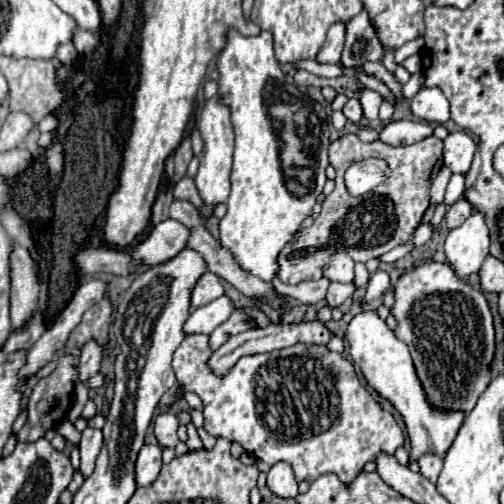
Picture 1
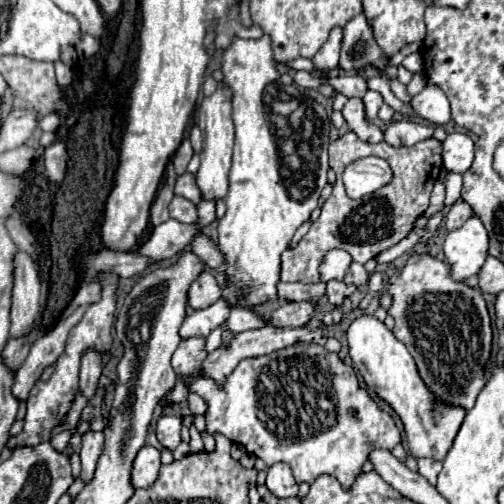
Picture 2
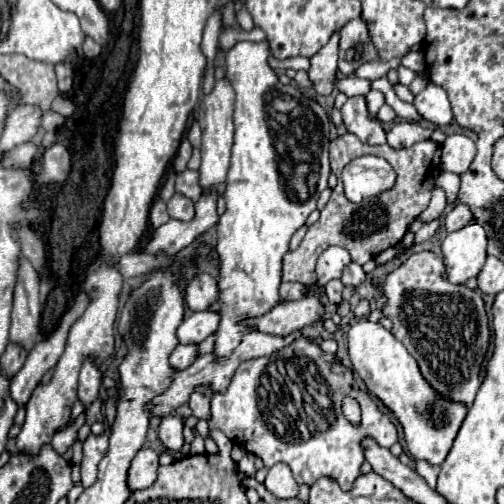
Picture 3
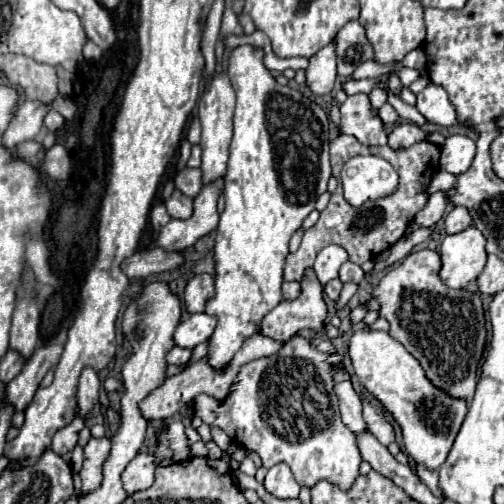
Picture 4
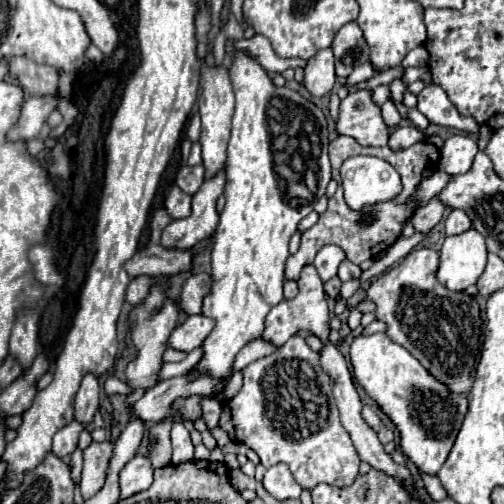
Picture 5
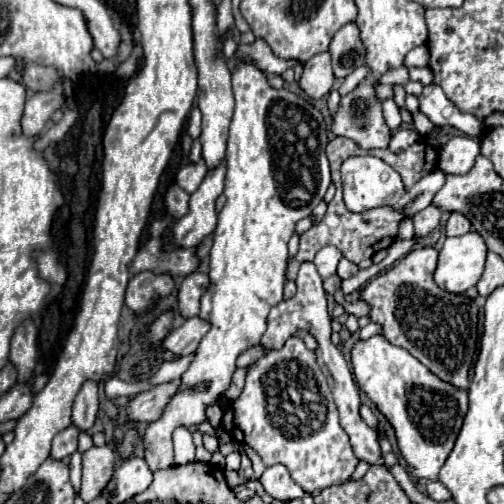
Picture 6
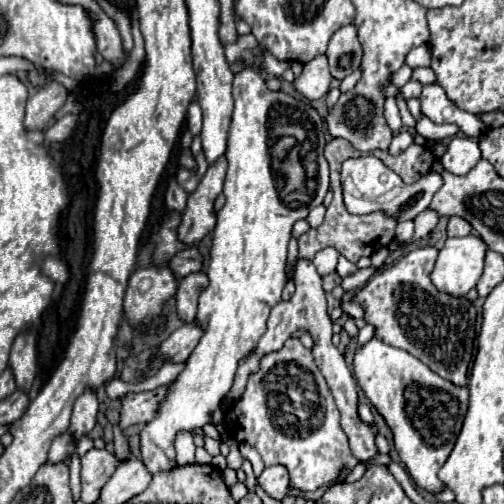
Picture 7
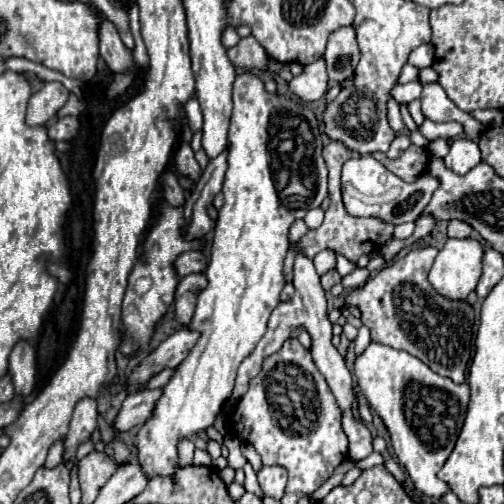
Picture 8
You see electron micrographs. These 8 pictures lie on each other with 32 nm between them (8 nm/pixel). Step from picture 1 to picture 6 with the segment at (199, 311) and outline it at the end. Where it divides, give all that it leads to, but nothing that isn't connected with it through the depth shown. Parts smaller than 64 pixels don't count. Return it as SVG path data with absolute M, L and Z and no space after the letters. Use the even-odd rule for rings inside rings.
M198 316L188 318L180 328L172 330L164 340L164 350L172 350L178 356L186 356L194 352L200 340L208 334L208 320L200 320Z

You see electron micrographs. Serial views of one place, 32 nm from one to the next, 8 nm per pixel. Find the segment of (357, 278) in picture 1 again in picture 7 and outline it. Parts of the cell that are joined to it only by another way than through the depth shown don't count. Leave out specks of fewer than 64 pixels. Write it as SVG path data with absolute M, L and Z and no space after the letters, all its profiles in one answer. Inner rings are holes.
M340 256L336 267L336 272L341 278L353 274L357 269L358 267L356 264L348 261L346 258L344 258L344 256Z

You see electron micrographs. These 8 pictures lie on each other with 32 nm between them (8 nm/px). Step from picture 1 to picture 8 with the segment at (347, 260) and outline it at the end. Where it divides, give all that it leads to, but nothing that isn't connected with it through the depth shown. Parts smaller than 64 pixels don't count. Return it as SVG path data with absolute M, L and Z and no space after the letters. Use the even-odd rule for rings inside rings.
M324 250L324 252L318 252L314 256L314 266L316 266L316 272L322 276L326 272L330 272L332 268L336 268L336 252L332 250Z

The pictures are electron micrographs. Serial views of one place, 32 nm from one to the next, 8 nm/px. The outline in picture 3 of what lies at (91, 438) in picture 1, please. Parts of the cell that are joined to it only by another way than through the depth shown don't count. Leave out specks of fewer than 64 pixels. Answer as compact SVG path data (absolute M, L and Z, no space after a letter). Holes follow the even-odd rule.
M90 434L84 440L84 456L82 456L82 484L92 486L96 482L96 468L102 460L108 446L106 434Z

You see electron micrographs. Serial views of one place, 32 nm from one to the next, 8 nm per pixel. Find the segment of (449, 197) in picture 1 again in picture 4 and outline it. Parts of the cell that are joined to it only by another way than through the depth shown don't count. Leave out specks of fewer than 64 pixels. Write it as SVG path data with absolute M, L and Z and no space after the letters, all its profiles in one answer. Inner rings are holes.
M440 170L440 172L432 178L432 182L430 182L430 186L428 186L428 194L436 192L436 190L450 192L452 188L456 188L456 176L454 176L454 174L450 174L450 172Z

